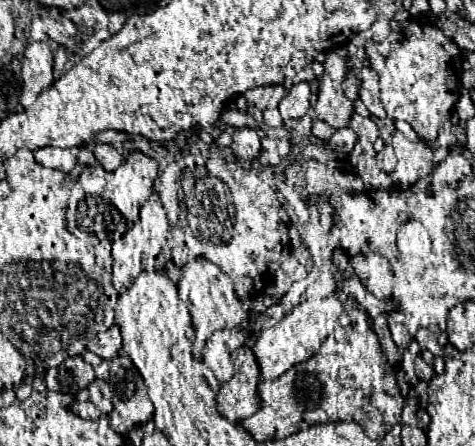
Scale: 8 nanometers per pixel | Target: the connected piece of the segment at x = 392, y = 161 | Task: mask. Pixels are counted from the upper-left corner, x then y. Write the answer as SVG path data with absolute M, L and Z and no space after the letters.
M390 144L384 146L384 150L378 154L378 164L380 164L380 168L382 168L384 172L388 172L388 174L392 174L392 170L396 168L396 156L394 156Z

